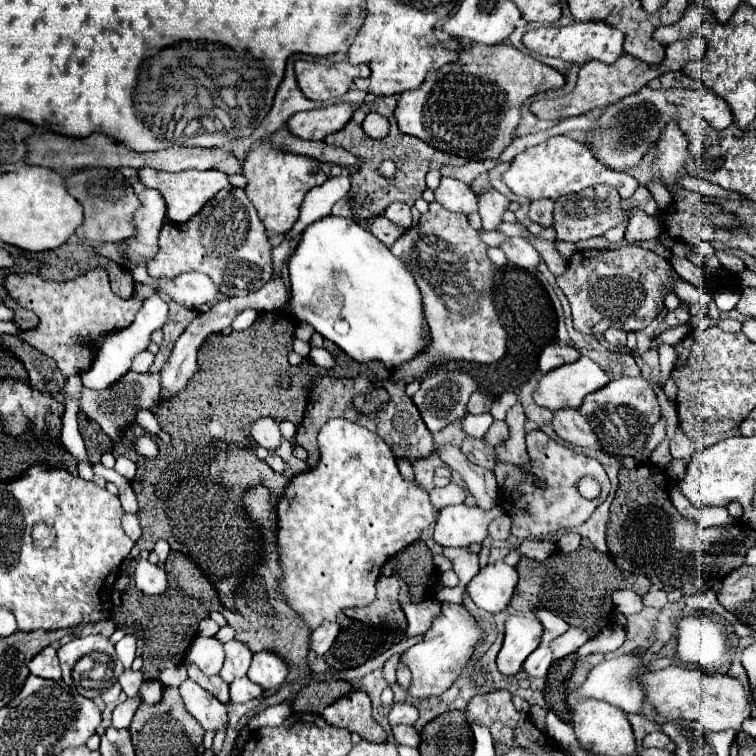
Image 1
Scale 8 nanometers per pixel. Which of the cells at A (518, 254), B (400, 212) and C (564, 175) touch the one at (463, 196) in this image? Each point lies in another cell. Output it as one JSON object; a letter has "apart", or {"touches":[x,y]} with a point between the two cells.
{"A":"apart","B":"apart","C":"apart"}

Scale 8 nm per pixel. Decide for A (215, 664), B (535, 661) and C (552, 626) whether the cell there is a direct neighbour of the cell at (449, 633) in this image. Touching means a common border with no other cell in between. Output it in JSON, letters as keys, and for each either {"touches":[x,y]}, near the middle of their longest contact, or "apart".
{"A":"apart","B":"apart","C":"apart"}

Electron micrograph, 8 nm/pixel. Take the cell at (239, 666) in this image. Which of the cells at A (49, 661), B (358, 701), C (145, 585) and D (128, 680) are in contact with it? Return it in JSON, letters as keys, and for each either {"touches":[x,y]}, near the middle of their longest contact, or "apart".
{"A":"apart","B":"apart","C":"apart","D":"apart"}

